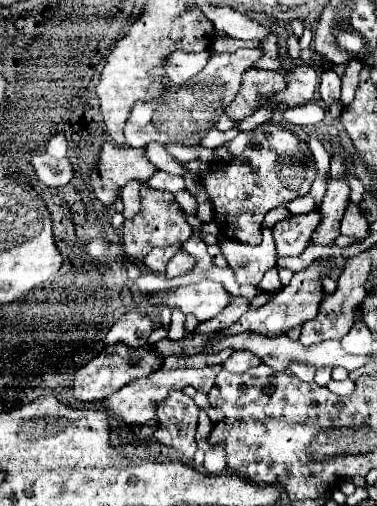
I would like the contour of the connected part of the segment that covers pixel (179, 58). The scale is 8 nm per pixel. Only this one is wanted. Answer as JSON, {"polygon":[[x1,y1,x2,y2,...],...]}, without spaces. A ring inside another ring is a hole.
{"polygon":[[177,51,169,57,165,67,157,67,151,71,151,75,167,75,173,83,185,83,187,79,191,79,193,75,197,75,209,61,209,51,201,51,201,53,183,53]]}

